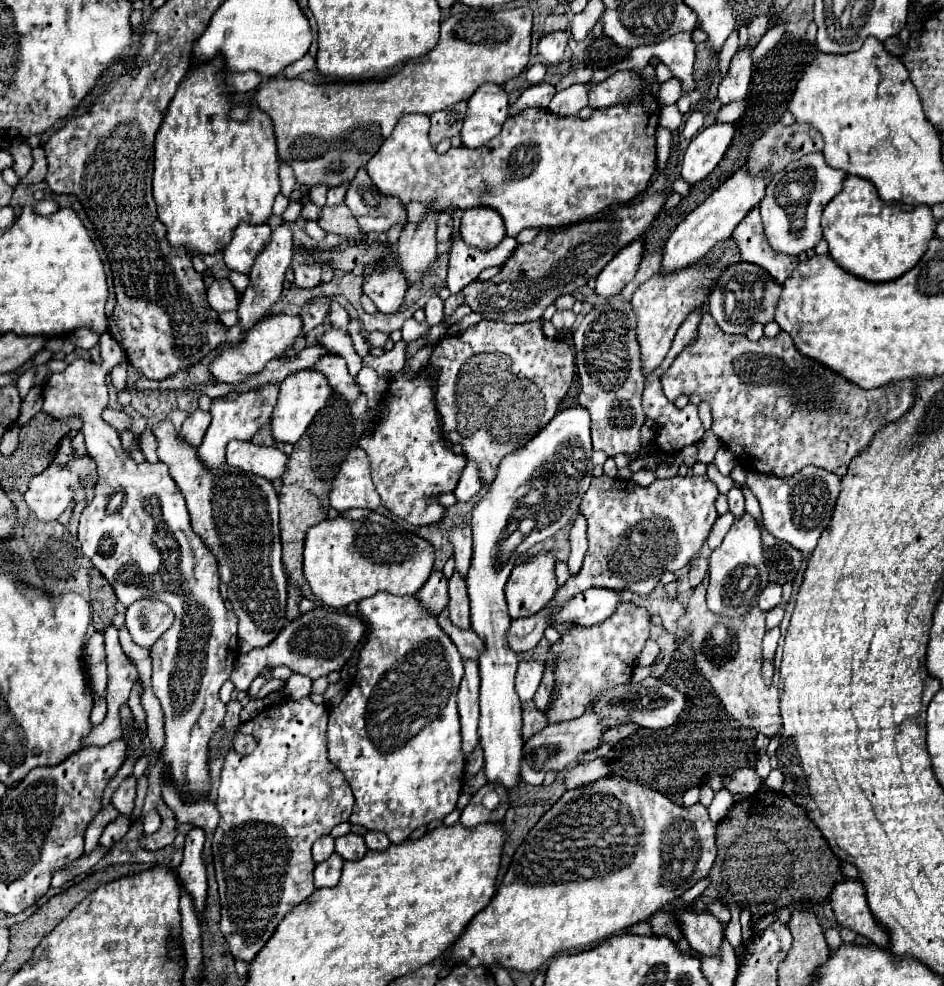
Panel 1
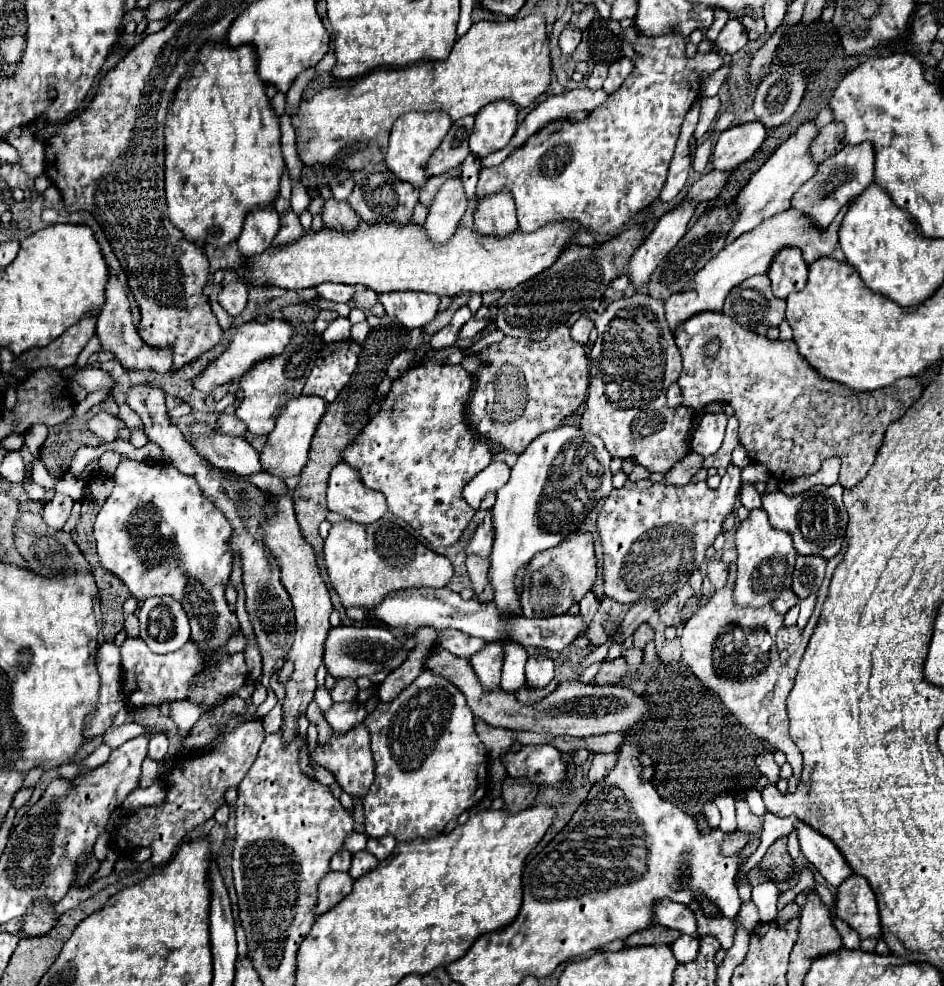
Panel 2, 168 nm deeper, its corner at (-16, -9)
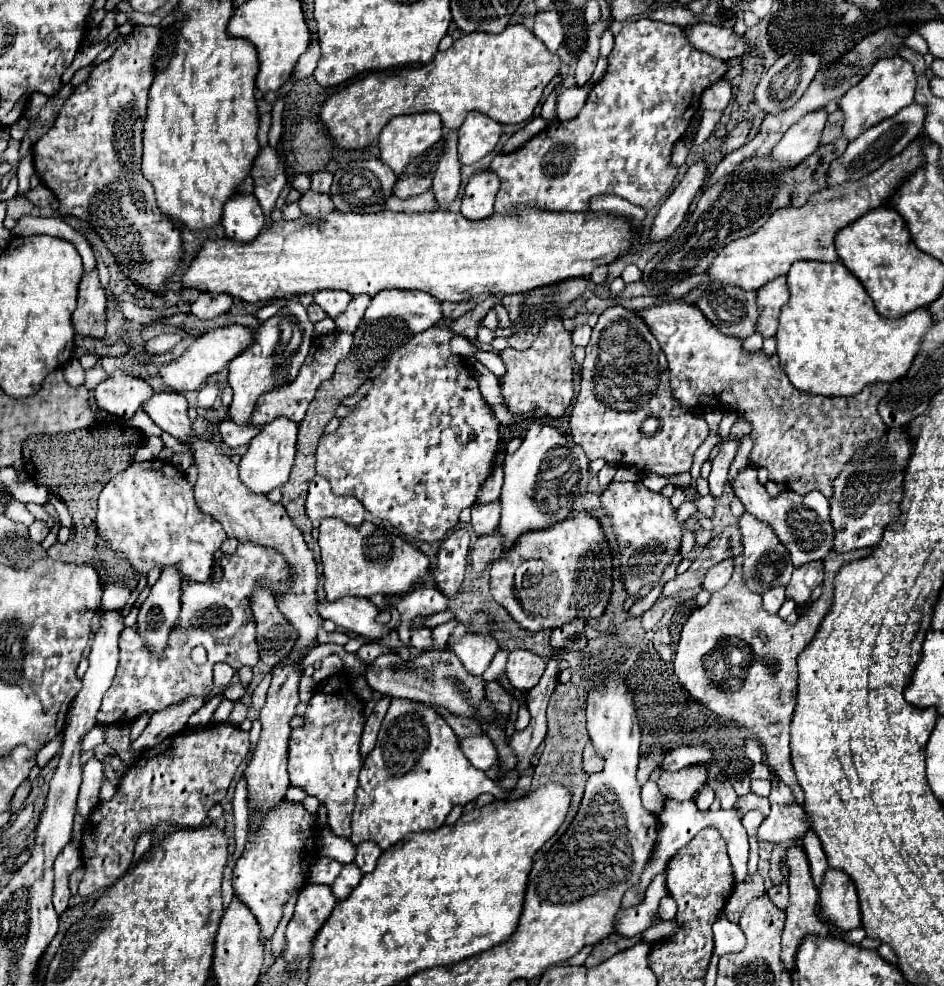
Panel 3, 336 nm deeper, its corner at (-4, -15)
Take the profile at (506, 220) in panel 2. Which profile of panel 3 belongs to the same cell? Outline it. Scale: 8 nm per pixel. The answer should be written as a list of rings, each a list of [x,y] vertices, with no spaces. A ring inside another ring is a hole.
[[[480,170],[470,176],[464,198],[462,198],[462,214],[470,220],[482,220],[494,214],[494,198],[500,188],[498,176],[488,170]]]

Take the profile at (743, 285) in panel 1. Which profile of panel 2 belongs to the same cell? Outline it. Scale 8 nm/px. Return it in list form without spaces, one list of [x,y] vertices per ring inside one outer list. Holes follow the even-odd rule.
[[[758,274],[732,288],[722,312],[734,318],[742,328],[764,336],[770,326],[780,326],[784,310],[786,300],[772,296],[770,280],[766,274]]]

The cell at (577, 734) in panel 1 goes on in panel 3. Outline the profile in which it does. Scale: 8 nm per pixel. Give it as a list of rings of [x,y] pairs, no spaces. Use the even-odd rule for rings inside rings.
[[[482,734],[482,736],[468,736],[468,738],[458,738],[458,744],[468,758],[468,762],[478,768],[478,770],[488,770],[492,764],[498,764],[496,748],[492,740]]]

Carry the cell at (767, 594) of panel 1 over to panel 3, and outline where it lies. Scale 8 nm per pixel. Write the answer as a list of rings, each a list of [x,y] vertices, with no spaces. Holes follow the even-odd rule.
[[[782,586],[768,590],[768,592],[764,594],[764,608],[766,608],[768,612],[778,612],[780,606],[782,606],[782,602],[784,602],[784,598],[786,598],[786,596],[784,596],[784,588],[782,588]]]

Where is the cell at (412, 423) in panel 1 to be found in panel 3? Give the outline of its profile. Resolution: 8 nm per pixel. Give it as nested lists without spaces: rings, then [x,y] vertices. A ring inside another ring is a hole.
[[[440,324],[386,356],[384,370],[366,396],[340,420],[336,432],[320,438],[316,450],[316,472],[330,482],[332,492],[358,498],[370,516],[388,520],[418,542],[444,540],[458,526],[458,514],[476,502],[480,486],[490,476],[500,442],[500,422],[482,400],[474,374],[458,354],[452,354],[452,336],[456,332]]]

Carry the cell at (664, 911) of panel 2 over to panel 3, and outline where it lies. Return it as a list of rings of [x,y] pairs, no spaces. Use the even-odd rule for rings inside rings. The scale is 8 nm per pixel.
[[[666,872],[658,874],[652,884],[648,886],[646,890],[646,898],[640,906],[634,906],[634,908],[626,908],[626,910],[620,910],[616,914],[616,920],[614,920],[614,932],[620,934],[620,936],[638,936],[642,934],[644,930],[648,930],[650,926],[658,924],[660,918],[658,918],[658,902],[662,896],[666,896]]]

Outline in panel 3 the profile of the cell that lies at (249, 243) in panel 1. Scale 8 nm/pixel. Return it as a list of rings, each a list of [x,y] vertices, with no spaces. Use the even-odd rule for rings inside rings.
[[[234,194],[222,214],[226,236],[238,242],[252,242],[264,228],[264,212],[252,194]]]

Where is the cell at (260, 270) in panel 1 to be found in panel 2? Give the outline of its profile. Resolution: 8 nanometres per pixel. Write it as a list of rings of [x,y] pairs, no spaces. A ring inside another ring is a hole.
[[[288,212],[284,218],[280,218],[280,224],[282,224],[280,234],[276,234],[276,238],[274,238],[274,242],[272,242],[274,248],[294,244],[294,242],[300,240],[300,238],[304,236],[304,232],[306,232],[294,212]]]

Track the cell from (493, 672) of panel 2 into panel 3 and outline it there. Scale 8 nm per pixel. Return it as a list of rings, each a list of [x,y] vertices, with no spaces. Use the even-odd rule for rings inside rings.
[[[472,634],[462,636],[462,640],[452,642],[450,650],[462,660],[462,664],[468,668],[468,672],[482,676],[482,672],[490,666],[498,642],[492,634]]]

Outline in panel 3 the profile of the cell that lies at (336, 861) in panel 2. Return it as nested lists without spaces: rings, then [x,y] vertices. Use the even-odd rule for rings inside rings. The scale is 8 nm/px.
[[[316,858],[308,872],[308,882],[312,884],[332,884],[340,874],[342,866],[332,858]]]

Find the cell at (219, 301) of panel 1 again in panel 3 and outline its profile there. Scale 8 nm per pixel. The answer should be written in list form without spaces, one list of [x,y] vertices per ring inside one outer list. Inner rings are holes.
[[[200,294],[190,306],[190,314],[200,320],[212,320],[220,314],[226,314],[232,304],[234,298],[228,294]]]

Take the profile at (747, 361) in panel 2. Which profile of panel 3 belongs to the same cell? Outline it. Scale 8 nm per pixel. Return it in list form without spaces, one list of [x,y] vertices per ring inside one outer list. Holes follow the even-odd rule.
[[[682,298],[660,302],[636,314],[656,336],[668,358],[674,398],[688,408],[714,406],[736,410],[750,420],[750,438],[754,440],[750,462],[766,468],[772,482],[784,484],[796,494],[818,490],[830,498],[832,480],[840,466],[848,462],[848,456],[888,430],[876,412],[876,404],[888,392],[888,384],[870,384],[864,392],[848,398],[814,396],[792,386],[776,356],[768,358],[762,352],[746,354],[742,340],[720,336],[700,310]]]

